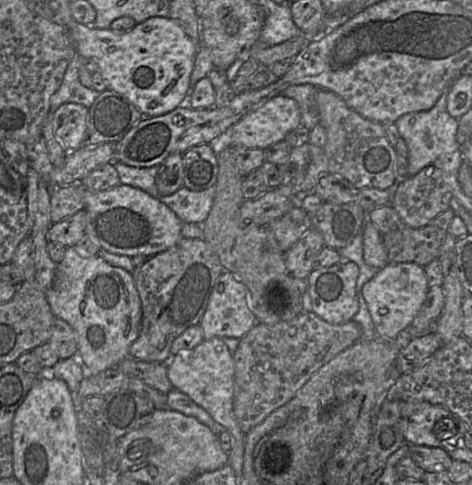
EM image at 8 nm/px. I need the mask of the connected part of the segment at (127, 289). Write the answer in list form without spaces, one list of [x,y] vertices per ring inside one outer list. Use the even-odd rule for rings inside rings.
[[[74,246],[67,247],[64,258],[57,264],[55,279],[46,291],[46,296],[54,316],[65,320],[73,328],[79,360],[86,369],[86,375],[117,367],[122,360],[130,356],[130,346],[138,338],[142,322],[141,299],[132,273],[112,266],[97,255],[83,257]]]

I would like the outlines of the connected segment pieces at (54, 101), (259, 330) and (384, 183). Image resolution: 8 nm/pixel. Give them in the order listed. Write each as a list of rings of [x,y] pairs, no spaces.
[[[75,54],[67,66],[61,85],[50,98],[50,112],[53,115],[58,107],[64,103],[82,104],[89,109],[101,94],[101,92],[88,88],[80,82],[80,65],[81,56]]]
[[[308,308],[288,321],[275,324],[256,323],[245,336],[239,339],[239,345],[233,354],[234,413],[242,432],[246,434],[272,412],[291,401],[315,372],[362,338],[363,329],[356,321],[330,324]]]
[[[318,89],[315,101],[320,123],[327,130],[327,141],[323,150],[328,160],[328,172],[343,177],[359,190],[392,190],[400,179],[395,170],[395,147],[386,137],[383,125],[364,118],[330,90]]]

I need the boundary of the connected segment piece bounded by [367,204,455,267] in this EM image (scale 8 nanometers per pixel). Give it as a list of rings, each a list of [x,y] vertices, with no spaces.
[[[384,205],[367,213],[367,220],[374,224],[386,247],[388,263],[411,262],[422,267],[438,258],[440,247],[448,233],[454,211],[449,208],[437,215],[426,226],[418,229],[407,226],[394,208]]]

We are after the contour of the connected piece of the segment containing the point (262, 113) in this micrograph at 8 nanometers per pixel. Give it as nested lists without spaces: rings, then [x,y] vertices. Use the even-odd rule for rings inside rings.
[[[282,93],[274,96],[260,107],[252,110],[233,125],[225,134],[220,144],[229,144],[235,148],[261,148],[282,141],[286,135],[301,125],[301,110],[298,103]]]

